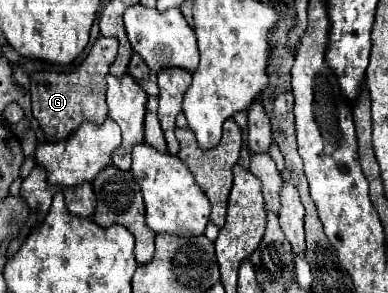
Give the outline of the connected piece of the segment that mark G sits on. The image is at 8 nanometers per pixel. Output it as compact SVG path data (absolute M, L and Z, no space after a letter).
M100 37L86 59L72 73L54 73L54 71L38 71L34 73L30 95L32 95L32 115L40 123L46 141L58 143L68 139L84 121L92 121L102 125L108 117L106 109L106 75L110 73L110 65L114 63L118 53L118 41L112 37Z

